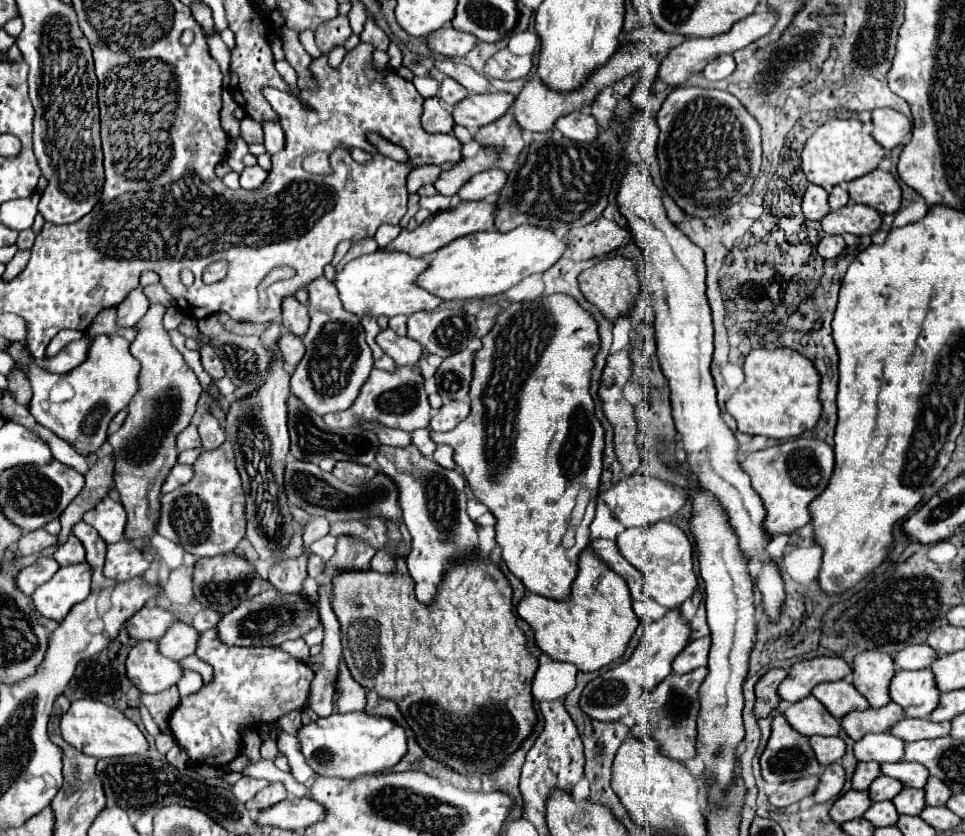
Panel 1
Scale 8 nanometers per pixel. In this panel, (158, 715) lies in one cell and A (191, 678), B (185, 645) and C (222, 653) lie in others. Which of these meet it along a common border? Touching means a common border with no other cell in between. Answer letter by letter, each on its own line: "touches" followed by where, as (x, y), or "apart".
A: touches (178, 691)
B: apart
C: touches (172, 712)

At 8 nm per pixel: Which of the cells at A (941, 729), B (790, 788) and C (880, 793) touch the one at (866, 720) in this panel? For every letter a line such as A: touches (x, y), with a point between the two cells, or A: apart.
A: touches (895, 723)
B: apart
C: apart

